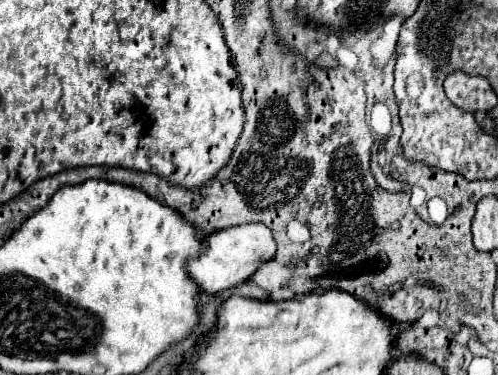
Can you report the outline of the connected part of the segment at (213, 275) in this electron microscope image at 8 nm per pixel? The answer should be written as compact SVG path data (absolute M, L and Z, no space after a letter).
M242 223L210 233L202 241L200 255L186 263L186 271L204 293L214 295L248 281L262 263L274 257L274 253L276 241L272 237L272 231L264 223Z

